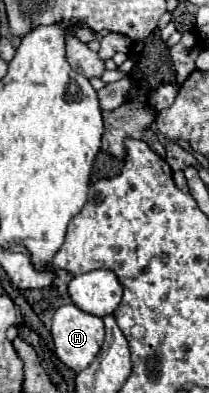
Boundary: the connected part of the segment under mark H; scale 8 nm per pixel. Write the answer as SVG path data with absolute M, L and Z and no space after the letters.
M75 304L57 308L51 326L55 354L75 372L85 370L101 350L103 320L79 310Z

